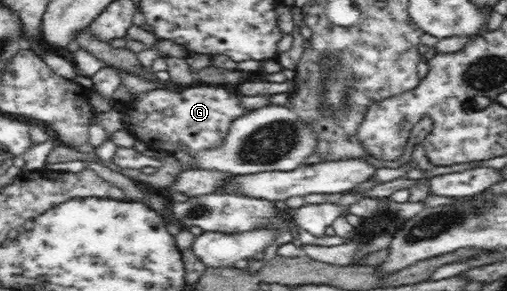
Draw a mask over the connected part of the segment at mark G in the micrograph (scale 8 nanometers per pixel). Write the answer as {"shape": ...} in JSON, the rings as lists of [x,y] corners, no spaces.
{"shape":[[[193,88],[176,92],[168,89],[153,89],[135,96],[130,94],[131,101],[117,100],[104,97],[100,93],[89,90],[89,106],[94,113],[116,111],[126,115],[126,130],[138,141],[145,142],[150,149],[173,154],[179,149],[186,152],[198,152],[204,148],[220,146],[230,122],[248,110],[238,106],[238,96],[230,94],[224,88]]]}

